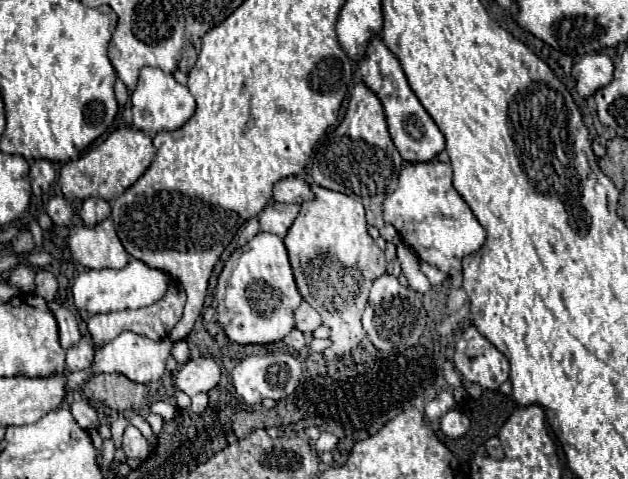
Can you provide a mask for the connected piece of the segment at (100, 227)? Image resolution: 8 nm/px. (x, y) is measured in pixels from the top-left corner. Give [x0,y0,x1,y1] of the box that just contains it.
[69,218,131,270]

